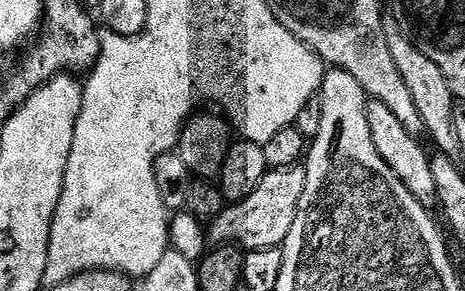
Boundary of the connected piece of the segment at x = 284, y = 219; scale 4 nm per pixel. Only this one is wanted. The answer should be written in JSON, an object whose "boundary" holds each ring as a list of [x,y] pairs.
{"boundary":[[[302,164],[284,169],[271,169],[261,179],[257,191],[243,201],[228,204],[209,225],[209,237],[216,246],[234,245],[244,251],[252,249],[277,249],[289,235],[293,219],[305,191],[306,168]]]}

